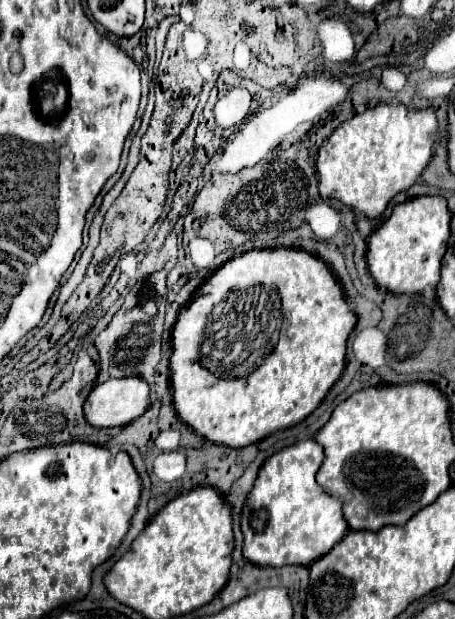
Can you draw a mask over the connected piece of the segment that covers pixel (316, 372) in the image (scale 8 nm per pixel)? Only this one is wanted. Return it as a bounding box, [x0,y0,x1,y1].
[171,248,357,448]

